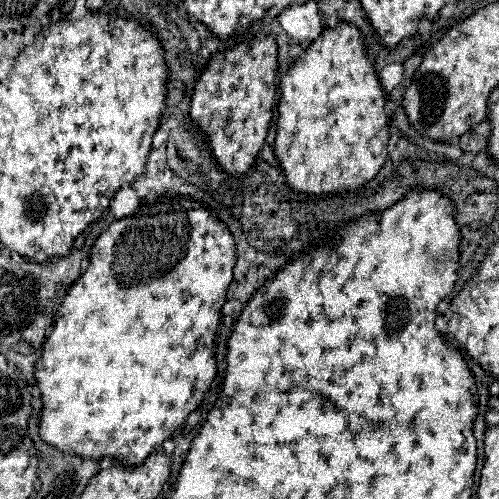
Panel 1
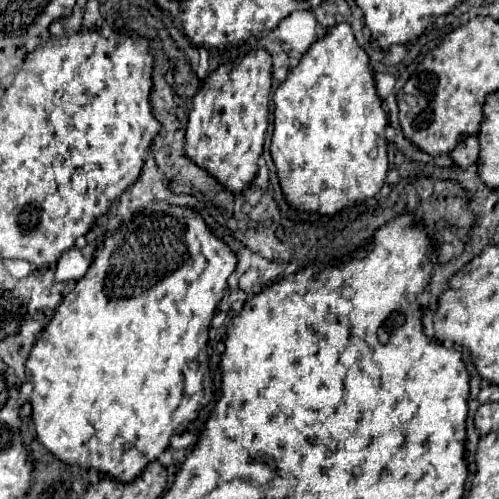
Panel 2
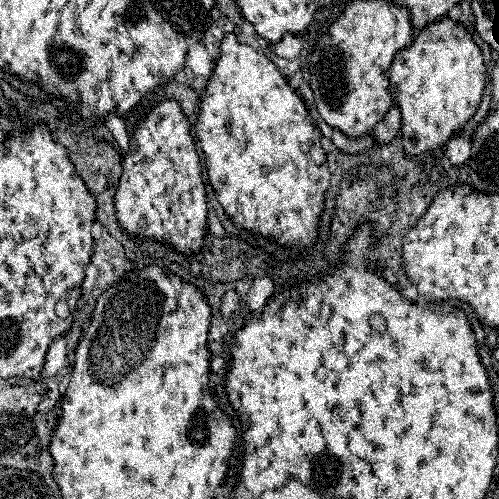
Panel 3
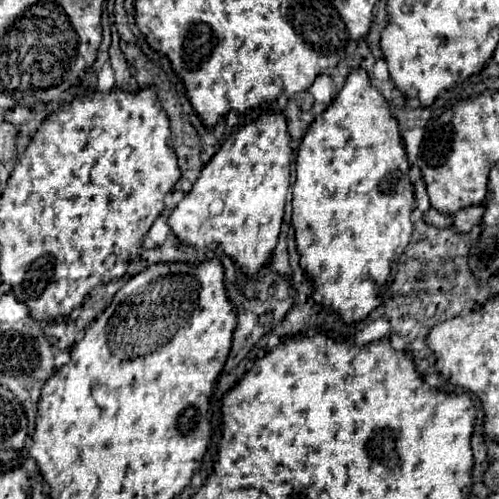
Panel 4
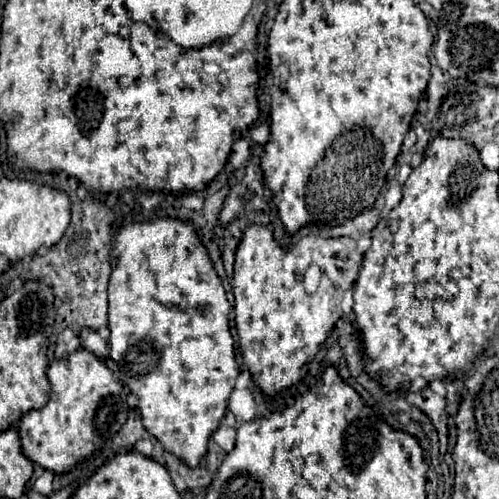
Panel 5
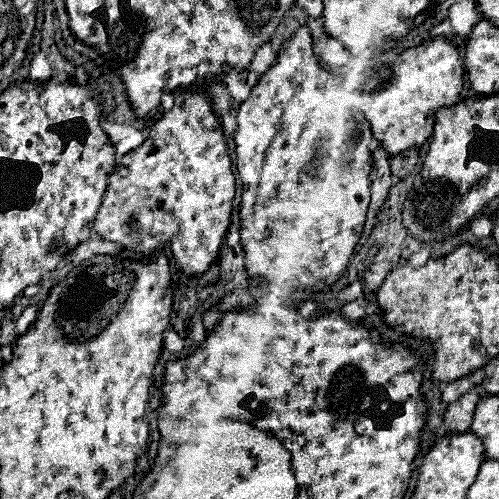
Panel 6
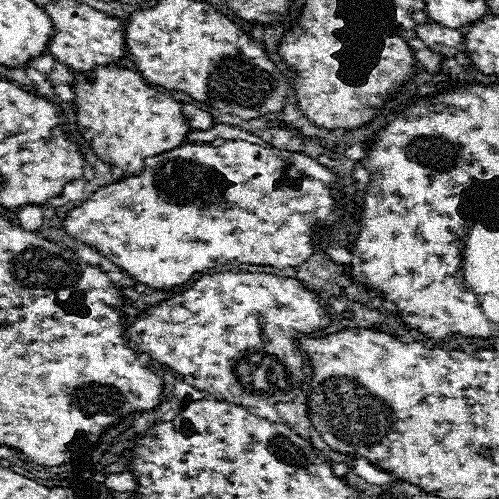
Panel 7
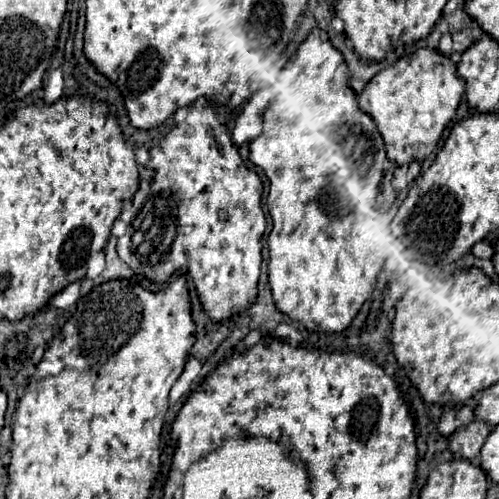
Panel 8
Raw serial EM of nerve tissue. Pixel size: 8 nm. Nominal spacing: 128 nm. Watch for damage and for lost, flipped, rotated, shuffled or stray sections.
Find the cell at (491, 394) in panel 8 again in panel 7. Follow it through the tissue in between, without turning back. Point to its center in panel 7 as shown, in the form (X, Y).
(403, 2)

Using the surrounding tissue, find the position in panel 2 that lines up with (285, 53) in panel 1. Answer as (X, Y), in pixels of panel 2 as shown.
(285, 53)

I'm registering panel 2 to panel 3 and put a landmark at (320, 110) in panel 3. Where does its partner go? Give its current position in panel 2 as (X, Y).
(396, 128)

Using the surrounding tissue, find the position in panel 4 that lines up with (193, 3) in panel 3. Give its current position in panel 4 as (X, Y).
(347, 20)

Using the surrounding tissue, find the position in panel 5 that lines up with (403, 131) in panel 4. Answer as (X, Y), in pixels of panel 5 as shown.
(137, 426)

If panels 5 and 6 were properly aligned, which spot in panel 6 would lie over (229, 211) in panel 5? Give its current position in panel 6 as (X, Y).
(223, 267)

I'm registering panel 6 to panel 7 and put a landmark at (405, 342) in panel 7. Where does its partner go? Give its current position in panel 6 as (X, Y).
(148, 374)

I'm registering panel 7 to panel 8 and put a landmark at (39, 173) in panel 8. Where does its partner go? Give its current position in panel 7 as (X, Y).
(224, 498)

